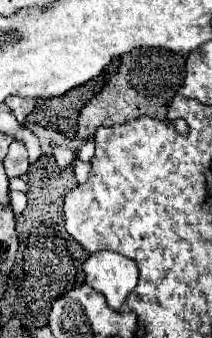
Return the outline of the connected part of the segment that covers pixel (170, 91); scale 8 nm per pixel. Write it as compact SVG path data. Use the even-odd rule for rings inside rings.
M133 49L125 53L119 61L117 73L79 111L77 137L87 139L103 125L105 127L121 125L141 115L165 119L169 101L173 99L177 87L183 83L183 75L185 75L185 59L179 53L171 53L167 49Z

